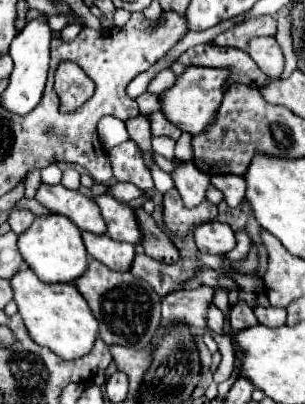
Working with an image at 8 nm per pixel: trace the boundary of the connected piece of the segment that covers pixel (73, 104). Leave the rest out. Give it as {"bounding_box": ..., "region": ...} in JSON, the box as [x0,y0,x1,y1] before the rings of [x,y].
{"bounding_box":[54,63,94,111],"region":[[[60,63],[56,75],[54,89],[60,95],[62,111],[72,111],[80,107],[84,101],[88,101],[94,93],[94,83],[84,77],[80,69],[76,69],[74,63]]]}

